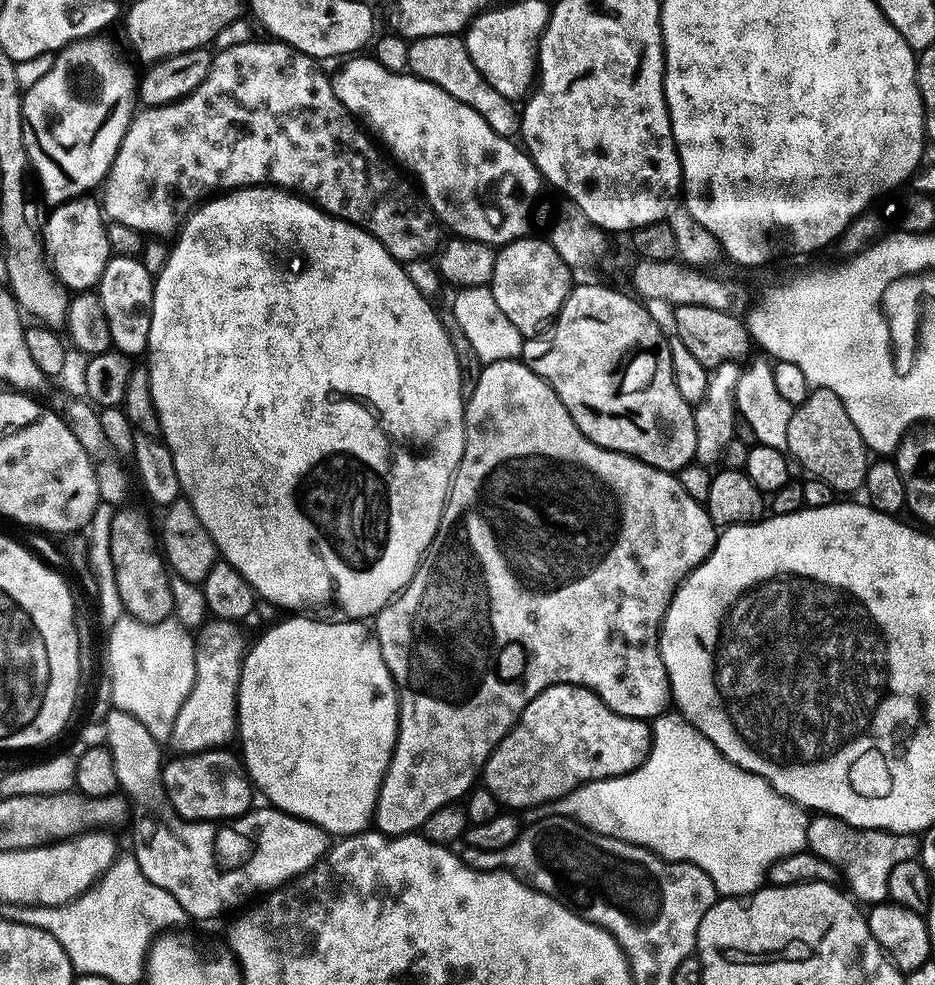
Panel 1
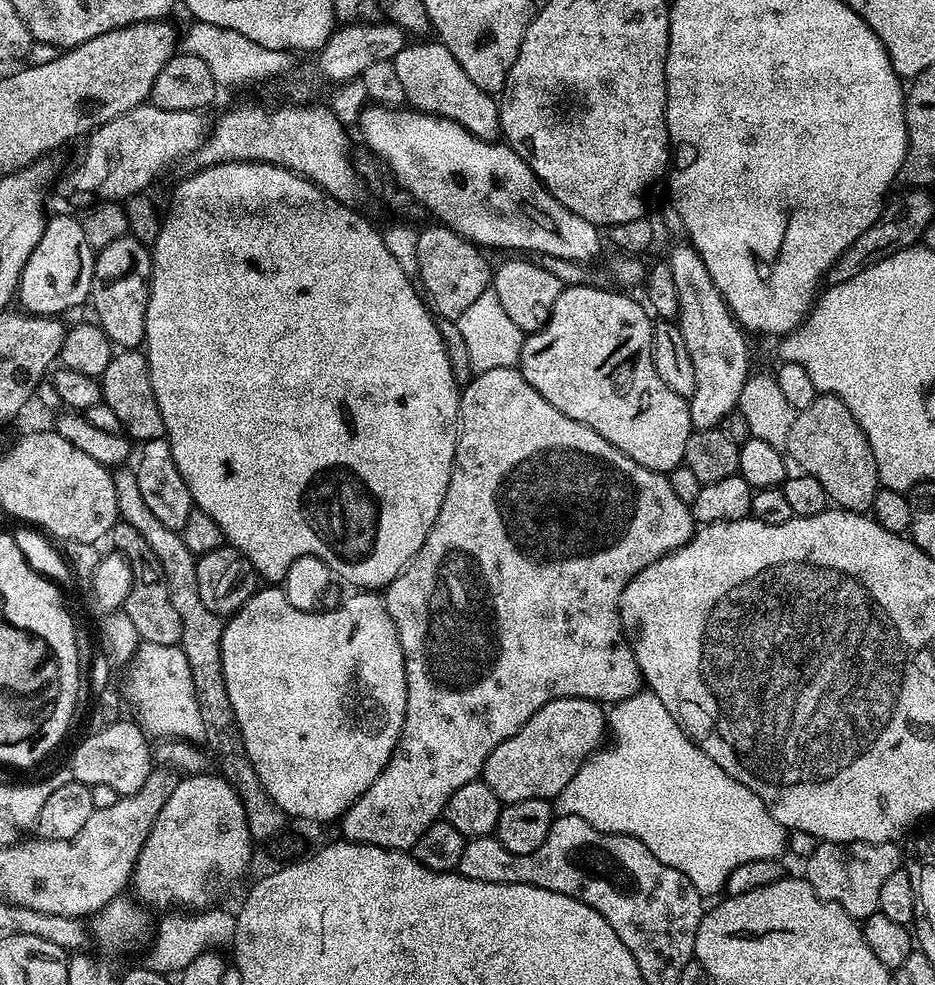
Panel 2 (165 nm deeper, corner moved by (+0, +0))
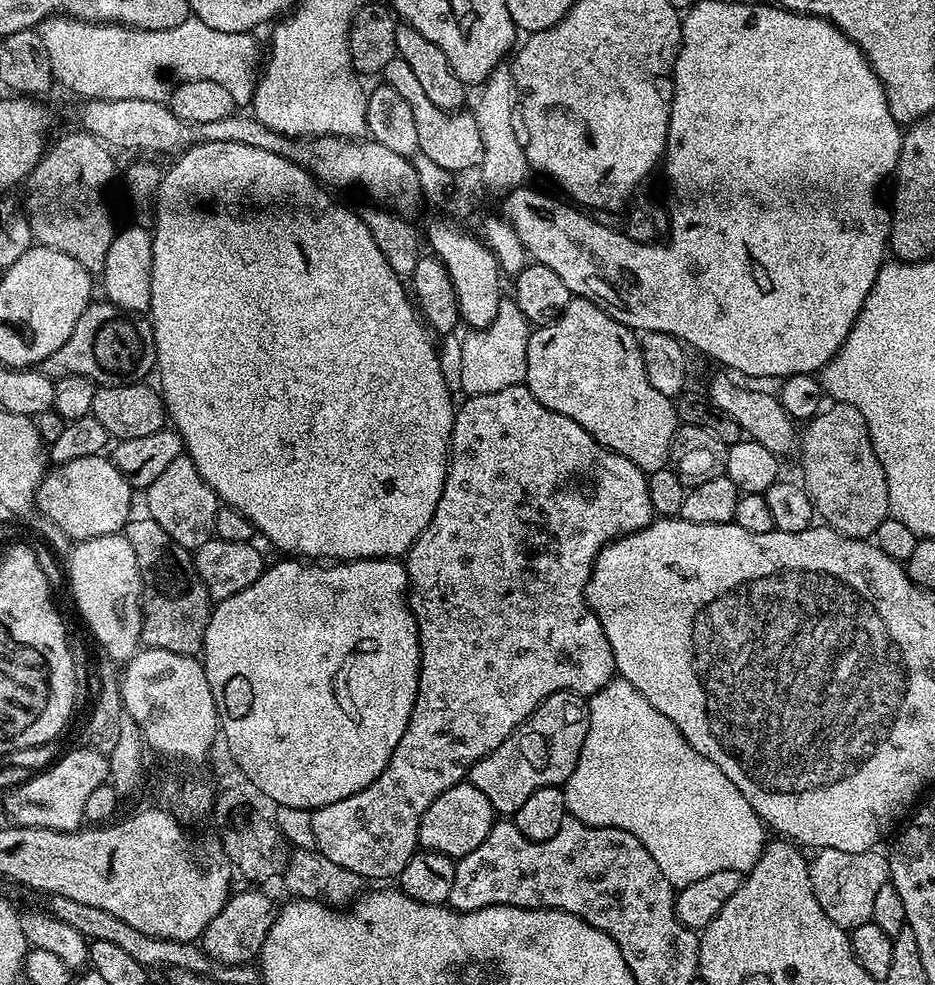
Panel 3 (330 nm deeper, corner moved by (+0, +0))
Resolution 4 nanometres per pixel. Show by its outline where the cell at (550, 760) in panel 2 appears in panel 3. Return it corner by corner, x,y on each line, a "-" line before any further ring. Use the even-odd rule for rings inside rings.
576,692
550,694
508,735
502,746
469,770
467,783
486,794
493,813
515,814
534,790
562,786
574,774
582,742
586,742
586,730
590,730
588,700

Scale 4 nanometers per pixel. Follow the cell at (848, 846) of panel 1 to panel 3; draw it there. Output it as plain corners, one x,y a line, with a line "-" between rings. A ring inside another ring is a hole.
822,848
811,857
808,873
814,898
818,898
818,906
826,910
826,918
830,918
830,922
845,930
857,928
871,921
874,897
890,880
888,857
883,851
880,853
880,850
849,854
846,850

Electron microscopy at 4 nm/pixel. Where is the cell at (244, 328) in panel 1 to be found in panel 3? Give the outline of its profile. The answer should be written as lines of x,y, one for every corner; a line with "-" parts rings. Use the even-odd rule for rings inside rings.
206,141
206,142
204,142
204,143
202,143
202,144
193,144
193,145
191,145
191,146
188,146
188,147
185,147
185,148
184,148
184,149
183,149
183,151
181,151
181,152
180,152
180,153
179,153
179,155
177,155
177,156
176,156
176,157
178,157
178,158
177,158
177,160
176,160
176,161
174,161
174,162
173,162
173,164
172,164
172,165
170,165
170,166
169,166
169,168
166,168
166,171
165,171
165,172
164,172
164,177
163,177
163,178
162,178
162,182
161,182
161,183
160,183
160,189
158,189
158,191
157,191
157,192
156,192
156,199
155,199
155,201
154,201
154,217
155,217
155,216
156,216
156,228
155,228
155,227
154,227
154,231
153,231
153,232
152,232
152,275
153,275
153,277
154,277
154,299
153,299
153,301
152,301
152,306
151,306
151,309
150,309
150,319
151,319
151,321
152,321
152,329
153,329
153,330
154,330
154,342
155,342
155,343
156,343
156,366
155,366
155,371
156,371
156,372
157,372
157,373
158,373
158,376
159,376
159,372
160,372
160,384
159,384
159,383
158,383
158,391
159,391
159,393
160,393
160,395
161,395
161,396
163,396
163,397
164,397
164,407
165,407
165,409
166,409
166,412
167,412
167,415
168,415
168,416
169,416
169,417
170,417
170,420
171,420
171,423
172,423
172,424
173,424
173,425
174,425
174,428
175,428
175,431
177,431
177,432
179,432
179,434
180,434
180,436
181,436
181,437
182,437
182,438
183,438
183,439
184,439
184,452
185,452
185,453
186,453
186,455
188,455
188,457
190,457
190,459
191,459
191,460
192,460
192,461
193,461
193,462
194,462
194,466
195,466
195,467
196,467
196,469
197,469
197,470
198,470
198,474
202,474
202,478
203,478
203,479
204,479
204,481
206,481
206,483
207,483
207,484
209,484
209,486
210,486
210,487
211,487
211,488
212,488
212,489
213,489
213,490
215,490
215,491
216,491
216,494
217,494
217,496
219,496
219,497
220,497
220,499
221,499
221,501
223,501
223,503
224,503
224,504
225,504
225,505
227,505
227,507
229,507
229,508
233,508
233,509
234,509
234,510
238,510
238,511
239,511
239,512
240,512
240,513
242,513
242,515
243,515
243,516
245,516
245,517
246,517
246,518
250,518
250,522
251,522
251,523
252,523
252,524
253,524
253,526
255,526
255,527
256,527
256,531
257,531
257,533
259,533
259,535
260,535
260,536
261,536
261,537
262,537
262,536
263,536
263,535
264,535
264,536
265,536
265,538
266,538
266,539
268,539
268,540
269,540
269,542
270,542
270,543
272,543
272,544
273,544
273,546
274,546
274,547
276,547
276,548
281,548
281,550
282,550
282,551
284,551
284,552
281,552
281,553
284,553
284,554
291,554
291,555
292,555
292,556
293,556
293,557
296,557
296,558
323,558
323,559
324,559
324,560
325,560
325,561
328,561
328,562
347,562
347,561
350,561
350,560
387,560
387,559
389,559
389,558
400,558
400,557
403,557
403,556
404,556
404,555
405,555
405,554
406,554
406,553
407,553
407,552
409,552
409,551
410,551
410,549
412,549
412,543
414,543
414,542
415,542
415,541
416,541
416,540
417,540
417,538
419,538
419,536
421,536
421,535
422,535
422,533
424,533
424,531
425,531
425,530
426,530
426,526
427,526
427,525
428,525
428,523
429,523
429,522
430,522
430,518
431,518
431,517
432,517
432,515
433,515
433,514
434,514
434,510
435,510
435,509
436,509
436,507
437,507
437,506
438,506
438,498
442,498
442,490
443,490
443,489
444,489
444,483
445,483
445,482
446,482
446,478
447,478
447,477
448,477
448,461
449,461
449,459
450,459
450,449
451,449
451,447
452,447
452,417
453,417
453,415
454,415
454,403
453,403
453,404
452,404
452,396
451,396
451,394
450,394
450,393
448,393
448,384
447,384
447,382
446,382
446,381
444,381
444,372
443,372
443,370
442,370
442,369
440,369
440,360
439,360
439,358
438,358
438,357
436,357
436,348
435,348
435,346
434,346
434,345
432,345
432,340
431,340
431,338
432,338
432,339
433,339
433,337
432,337
432,336
431,336
431,335
430,335
430,332
429,332
429,329
428,329
428,328
427,328
427,327
425,327
425,325
424,325
424,324
423,324
423,323
422,323
422,320
421,320
421,317
420,317
420,316
419,316
419,315
418,315
418,312
417,312
417,309
416,309
416,308
415,308
415,307
414,307
414,304
413,304
413,301
412,301
412,300
411,300
411,299
409,299
409,297
408,297
408,300
409,300
409,301
408,301
408,300
407,300
407,298
406,298
406,297
404,297
404,288
405,288
405,292
406,292
406,284
405,284
405,281
404,281
404,280
403,280
403,279
401,279
401,277
399,277
399,276
397,276
397,275
396,275
396,271
395,271
395,270
393,270
393,268
392,268
392,267
391,267
391,266
390,266
390,262
386,262
386,254
382,254
382,250
378,250
378,242
374,242
374,234
370,234
370,230
369,230
369,229
368,229
368,228
367,228
367,226
366,226
366,225
365,225
365,224
364,224
364,218
363,218
363,215
361,215
361,213
360,213
360,212
359,212
359,211
357,211
357,212
351,212
351,210
350,210
350,209
348,209
348,208
347,208
347,206
346,206
346,205
344,205
344,204
332,204
332,196
331,196
331,194
330,194
330,193
328,193
328,192
327,192
327,190
326,190
326,189
328,189
328,188
327,188
327,187
324,187
324,186
321,186
321,187
322,187
322,188
319,188
319,186
318,186
318,185
320,185
320,184
319,184
319,183
318,183
318,180
317,180
317,177
316,177
316,176
315,176
315,175
313,175
313,173
312,173
312,172
311,172
311,171
309,171
309,169
308,169
308,168
307,168
307,167
305,167
305,165
304,165
304,164
303,164
303,163
300,163
300,162
297,162
297,161
296,161
296,160
295,160
295,159
291,159
291,158
289,158
289,157
288,157
288,156
286,156
286,155
280,155
280,154
278,154
278,153
271,153
271,152
270,152
270,150
260,150
260,149
258,149
258,148
257,148
257,147
255,147
255,146
246,146
246,145
243,145
243,144
241,144
241,142
222,142
222,141

